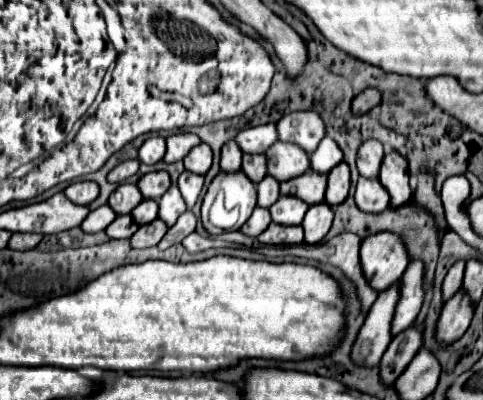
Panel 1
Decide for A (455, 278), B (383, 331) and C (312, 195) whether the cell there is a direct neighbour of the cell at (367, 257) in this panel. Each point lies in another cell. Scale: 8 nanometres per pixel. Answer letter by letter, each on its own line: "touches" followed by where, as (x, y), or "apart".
A: apart
B: touches (390, 283)
C: apart

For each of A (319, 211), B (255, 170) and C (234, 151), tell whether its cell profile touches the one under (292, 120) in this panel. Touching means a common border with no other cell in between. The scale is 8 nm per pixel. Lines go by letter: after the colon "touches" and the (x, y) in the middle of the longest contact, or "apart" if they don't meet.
A: apart
B: apart
C: apart

